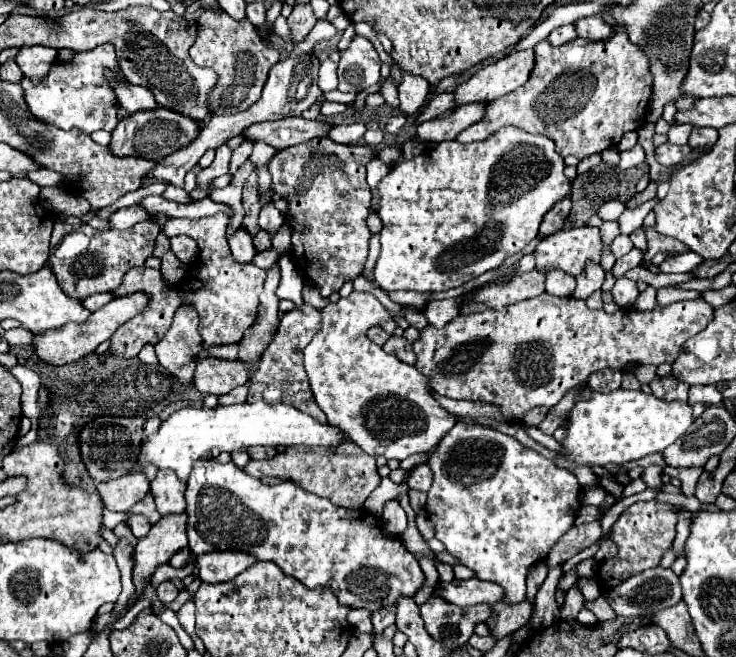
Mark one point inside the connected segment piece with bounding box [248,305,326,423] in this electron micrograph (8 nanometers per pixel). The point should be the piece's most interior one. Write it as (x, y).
(281, 378)

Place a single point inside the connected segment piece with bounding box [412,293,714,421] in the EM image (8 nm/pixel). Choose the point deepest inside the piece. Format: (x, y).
(528, 354)

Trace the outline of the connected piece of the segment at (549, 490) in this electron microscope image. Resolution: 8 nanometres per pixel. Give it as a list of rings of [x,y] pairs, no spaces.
[[[458,421],[430,455],[428,467],[434,479],[428,491],[426,511],[434,523],[436,537],[446,545],[450,555],[474,569],[478,579],[502,585],[506,603],[524,601],[528,567],[542,561],[556,541],[574,525],[580,509],[580,483],[576,475],[534,449],[524,447],[514,437],[474,421]]]

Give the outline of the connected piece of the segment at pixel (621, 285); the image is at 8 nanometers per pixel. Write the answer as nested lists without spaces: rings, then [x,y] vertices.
[[[620,277],[612,287],[612,295],[614,295],[614,301],[618,307],[630,307],[638,297],[638,287],[634,281]]]

